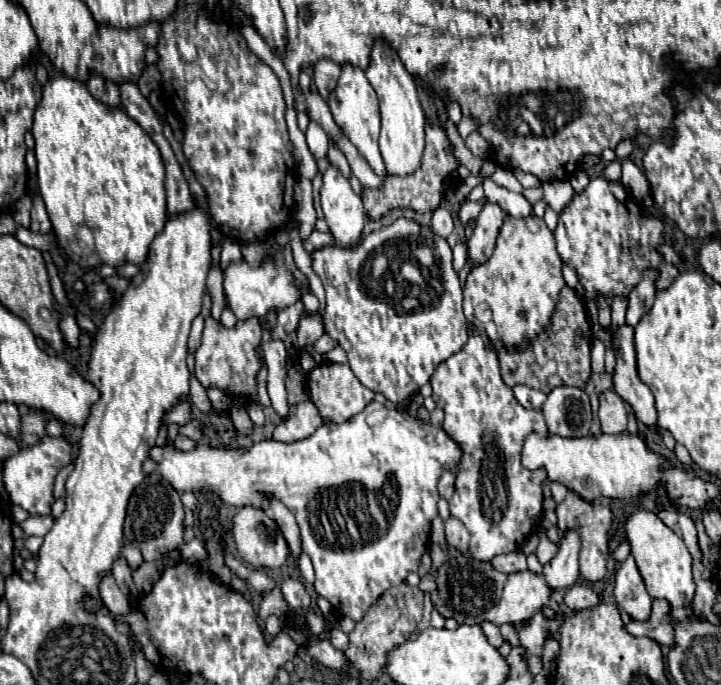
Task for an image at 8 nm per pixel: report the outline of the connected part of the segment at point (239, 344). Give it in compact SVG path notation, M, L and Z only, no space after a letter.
M212 317L204 323L202 343L196 349L196 367L194 375L204 387L218 387L228 395L242 395L246 401L256 401L256 373L260 363L256 359L256 347L262 339L262 327L256 319L252 321L238 321L234 329L226 329L220 321Z

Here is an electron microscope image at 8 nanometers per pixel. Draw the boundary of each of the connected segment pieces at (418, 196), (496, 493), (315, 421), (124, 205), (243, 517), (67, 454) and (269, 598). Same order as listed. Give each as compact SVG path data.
M426 123L426 147L422 155L422 165L408 177L396 177L386 175L382 179L380 189L362 187L362 201L364 201L364 213L368 221L378 221L384 215L388 215L392 209L412 209L416 213L430 213L438 209L442 199L446 197L446 191L452 187L452 183L458 183L458 167L460 161L450 151L450 139L446 135L444 123Z
M470 329L470 339L466 347L442 361L432 379L430 385L434 389L432 399L444 409L444 429L450 437L456 437L460 441L460 447L464 449L464 461L460 461L460 473L456 475L456 489L450 499L450 513L452 517L460 519L466 529L470 531L470 553L472 557L480 561L492 561L496 555L518 551L528 533L532 533L534 523L538 521L538 515L542 513L542 483L546 481L544 473L540 469L536 473L524 469L520 465L520 445L524 443L524 437L532 431L548 433L544 425L544 415L534 409L522 407L508 385L504 385L498 369L498 357L492 349L488 349L488 339L484 339L476 329Z
M308 399L304 403L298 403L292 413L274 429L274 439L284 443L300 441L310 437L322 423L324 421L318 413L318 407Z
M60 75L44 85L42 101L34 113L32 133L36 139L38 187L60 247L70 251L68 239L76 235L80 225L84 225L92 231L96 241L94 255L90 257L92 267L102 263L112 267L120 267L124 263L142 265L148 259L150 243L166 225L164 163L158 147L146 131L120 107L108 107L94 99L84 83Z
M246 505L234 517L234 541L240 557L264 569L280 569L288 559L288 543L270 517L262 509Z
M44 437L44 441L40 441L38 445L20 449L4 463L4 485L10 495L10 501L26 509L30 515L50 515L50 505L54 503L54 477L68 463L72 463L72 447L64 437Z
M278 587L270 593L266 593L264 599L260 601L260 609L258 609L260 621L266 621L270 615L276 615L280 619L288 615L288 607L284 605L284 599L282 599L282 593L280 593Z

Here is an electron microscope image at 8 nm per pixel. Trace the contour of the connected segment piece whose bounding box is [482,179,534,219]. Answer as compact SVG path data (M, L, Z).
M486 179L482 183L484 187L484 193L486 193L486 199L492 201L492 203L498 203L510 217L516 217L516 219L526 219L530 215L534 215L532 211L532 203L520 195L520 193L512 193L504 187L498 187L492 179Z

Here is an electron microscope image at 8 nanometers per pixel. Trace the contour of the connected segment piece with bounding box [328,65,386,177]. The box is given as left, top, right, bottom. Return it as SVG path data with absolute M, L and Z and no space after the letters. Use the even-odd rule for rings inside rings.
M352 65L342 67L342 75L338 79L334 93L328 99L328 107L332 111L336 125L344 131L344 135L352 141L352 145L364 155L364 159L370 163L372 171L378 177L384 177L386 167L384 167L384 161L382 161L380 149L378 149L378 133L380 133L378 99L376 99L376 93L374 93L372 85L368 83L368 79L364 77L364 71L360 67L352 67Z

